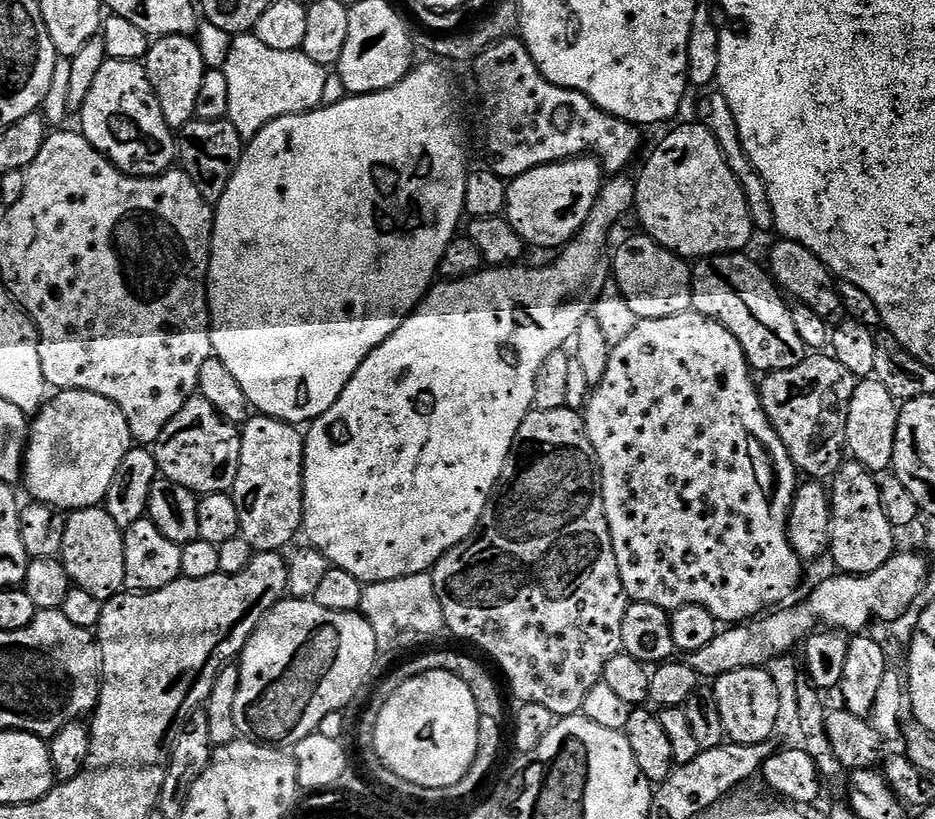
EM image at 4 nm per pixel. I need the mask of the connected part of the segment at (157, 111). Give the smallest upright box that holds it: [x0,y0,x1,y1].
[78,60,177,176]

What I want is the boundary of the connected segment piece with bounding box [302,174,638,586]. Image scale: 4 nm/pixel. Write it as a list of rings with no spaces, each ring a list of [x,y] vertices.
[[[616,174],[611,178],[603,181],[600,198],[596,205],[590,210],[590,214],[586,218],[586,222],[580,228],[579,232],[564,245],[562,251],[559,253],[560,260],[556,260],[553,264],[548,264],[545,268],[520,268],[521,266],[505,266],[502,268],[493,268],[491,266],[485,267],[483,270],[474,272],[472,275],[465,276],[463,279],[445,279],[443,282],[433,283],[432,287],[428,289],[427,296],[417,304],[410,315],[398,326],[398,330],[394,330],[394,334],[390,334],[390,338],[378,345],[373,352],[362,362],[362,366],[358,366],[358,370],[352,376],[352,381],[342,390],[342,394],[334,402],[334,406],[330,406],[330,410],[326,410],[326,414],[322,414],[318,419],[311,421],[307,425],[306,435],[304,437],[304,523],[302,525],[303,535],[308,535],[307,543],[311,547],[317,548],[323,556],[328,559],[329,565],[333,568],[341,568],[346,570],[346,574],[354,574],[354,578],[358,578],[361,584],[367,586],[374,582],[390,582],[394,578],[406,578],[414,574],[422,574],[428,572],[434,565],[445,556],[450,549],[458,546],[475,530],[478,522],[482,518],[482,514],[486,510],[488,500],[492,497],[492,491],[496,489],[496,483],[500,481],[502,470],[506,466],[506,458],[512,449],[514,438],[518,434],[518,426],[522,426],[522,422],[528,417],[528,413],[533,411],[532,403],[534,402],[534,382],[538,378],[538,370],[542,370],[542,362],[546,362],[546,358],[550,354],[561,351],[565,347],[564,343],[571,341],[576,335],[578,326],[584,321],[585,317],[590,314],[590,309],[596,299],[599,298],[601,292],[604,290],[604,285],[610,280],[610,264],[606,259],[606,252],[604,256],[604,247],[608,244],[608,235],[612,232],[612,227],[623,218],[627,212],[633,211],[636,202],[636,189],[638,187],[637,181],[632,181],[628,174]]]

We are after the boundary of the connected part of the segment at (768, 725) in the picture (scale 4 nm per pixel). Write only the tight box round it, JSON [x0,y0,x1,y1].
[714,667,780,744]

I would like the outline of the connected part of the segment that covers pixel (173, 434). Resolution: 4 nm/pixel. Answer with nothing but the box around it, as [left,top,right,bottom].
[154,394,241,494]

